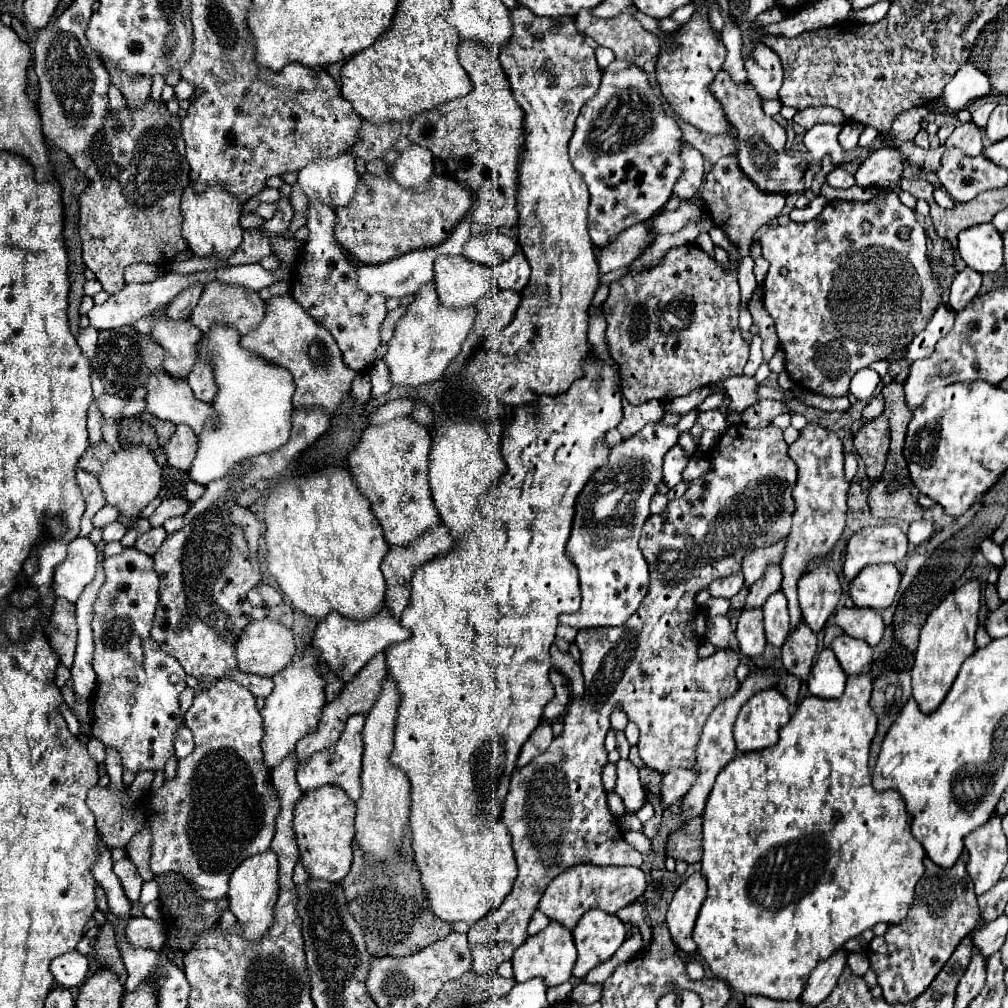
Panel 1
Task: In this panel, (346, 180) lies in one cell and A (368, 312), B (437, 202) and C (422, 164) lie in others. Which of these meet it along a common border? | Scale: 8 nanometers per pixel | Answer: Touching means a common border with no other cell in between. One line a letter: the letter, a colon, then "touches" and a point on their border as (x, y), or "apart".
A: touches (322, 203)
B: touches (352, 197)
C: apart

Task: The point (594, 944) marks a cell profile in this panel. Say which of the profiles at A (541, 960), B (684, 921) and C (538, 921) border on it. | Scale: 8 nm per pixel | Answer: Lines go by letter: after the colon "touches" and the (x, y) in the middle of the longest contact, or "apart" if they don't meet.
A: touches (576, 955)
B: apart
C: apart

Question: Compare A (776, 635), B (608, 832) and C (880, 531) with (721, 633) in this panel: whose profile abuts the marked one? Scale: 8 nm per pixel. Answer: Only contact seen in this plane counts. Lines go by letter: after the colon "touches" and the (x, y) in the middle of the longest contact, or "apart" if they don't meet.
A: apart
B: touches (706, 628)
C: apart

